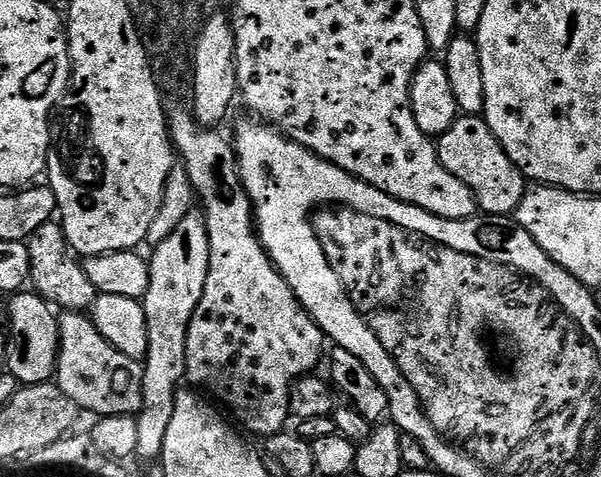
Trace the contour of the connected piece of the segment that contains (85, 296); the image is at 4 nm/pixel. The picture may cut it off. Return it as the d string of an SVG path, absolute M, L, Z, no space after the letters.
M49 222L39 226L26 243L30 250L30 274L32 275L30 284L36 295L64 312L84 314L92 309L98 295L96 287L94 282L90 282L90 278L86 278L84 265L77 259L72 249L62 246L61 225Z

